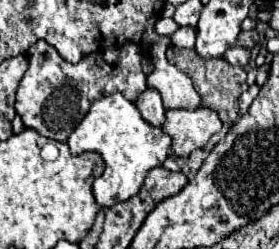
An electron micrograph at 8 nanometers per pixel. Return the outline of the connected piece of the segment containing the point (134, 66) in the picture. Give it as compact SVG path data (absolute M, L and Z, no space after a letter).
M38 40L28 52L28 70L20 80L16 92L16 112L20 114L26 128L36 130L38 134L66 142L70 132L82 122L90 104L98 100L98 96L108 96L110 92L122 92L128 100L136 100L146 88L146 76L142 72L140 46L138 44L124 44L120 48L120 62L110 66L104 62L102 54L90 54L82 58L78 64L70 64L60 58L56 48Z

